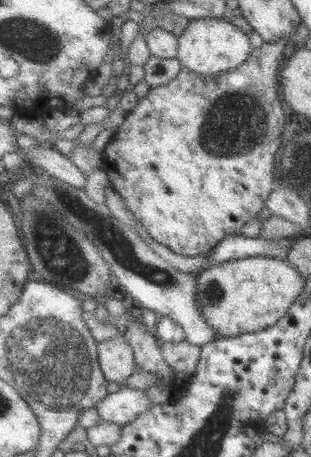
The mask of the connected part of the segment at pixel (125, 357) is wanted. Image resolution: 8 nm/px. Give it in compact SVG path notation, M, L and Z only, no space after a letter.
M123 334L102 341L97 349L106 379L120 385L134 374L137 358L134 348Z

